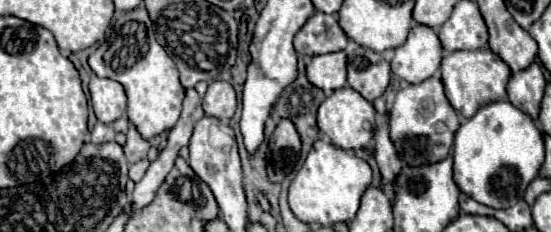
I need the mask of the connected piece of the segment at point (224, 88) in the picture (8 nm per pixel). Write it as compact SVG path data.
M210 82L206 96L202 100L206 116L218 120L230 120L236 112L236 92L228 82Z

